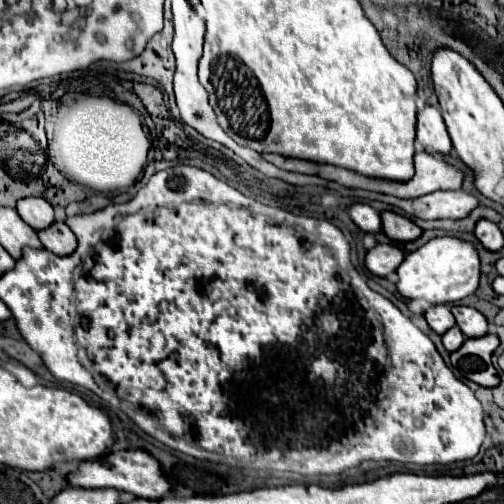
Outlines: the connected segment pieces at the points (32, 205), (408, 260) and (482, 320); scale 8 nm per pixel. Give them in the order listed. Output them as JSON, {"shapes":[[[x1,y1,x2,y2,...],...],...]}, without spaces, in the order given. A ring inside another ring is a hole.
{"shapes":[[[28,197,26,201,18,201,16,209,18,209,20,217,36,231,46,229,54,223,54,209,42,197]],[[436,237,406,255,400,267,396,269,398,281,396,289,406,299,424,299,430,305,456,303,478,289,480,279,480,259,472,243,456,237]],[[454,305,450,311,456,317,456,325,466,337,482,337,488,333,488,321,480,311,462,305]]]}

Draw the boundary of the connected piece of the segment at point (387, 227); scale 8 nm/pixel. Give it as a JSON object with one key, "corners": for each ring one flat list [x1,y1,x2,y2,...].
{"corners":[[392,211,382,213,382,225,384,225,384,233,398,243,408,243,422,235,422,229,418,225,414,225,410,219,396,215]]}

